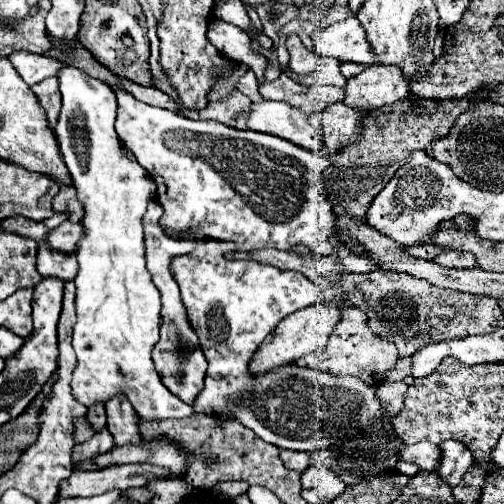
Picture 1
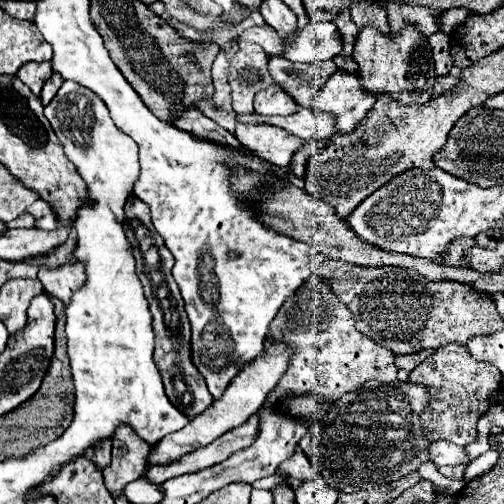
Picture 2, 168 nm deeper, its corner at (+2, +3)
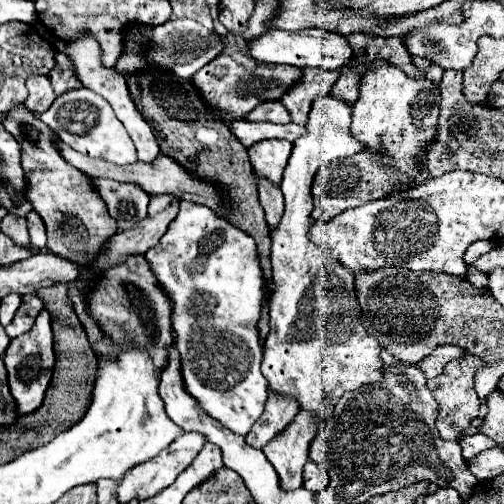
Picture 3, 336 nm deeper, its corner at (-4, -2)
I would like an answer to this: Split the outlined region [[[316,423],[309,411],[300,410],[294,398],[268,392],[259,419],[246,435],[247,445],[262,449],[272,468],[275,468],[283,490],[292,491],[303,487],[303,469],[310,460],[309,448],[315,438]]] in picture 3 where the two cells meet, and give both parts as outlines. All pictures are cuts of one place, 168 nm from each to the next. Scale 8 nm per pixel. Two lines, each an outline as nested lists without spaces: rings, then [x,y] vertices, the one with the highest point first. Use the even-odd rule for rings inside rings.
[[[268,392],[268,399],[261,416],[252,425],[250,433],[246,435],[247,445],[255,449],[263,449],[272,438],[287,429],[299,410],[300,407],[294,398]]]
[[[299,410],[283,433],[263,447],[272,468],[275,468],[283,490],[303,487],[303,469],[310,460],[309,448],[315,438],[316,423],[309,411]]]

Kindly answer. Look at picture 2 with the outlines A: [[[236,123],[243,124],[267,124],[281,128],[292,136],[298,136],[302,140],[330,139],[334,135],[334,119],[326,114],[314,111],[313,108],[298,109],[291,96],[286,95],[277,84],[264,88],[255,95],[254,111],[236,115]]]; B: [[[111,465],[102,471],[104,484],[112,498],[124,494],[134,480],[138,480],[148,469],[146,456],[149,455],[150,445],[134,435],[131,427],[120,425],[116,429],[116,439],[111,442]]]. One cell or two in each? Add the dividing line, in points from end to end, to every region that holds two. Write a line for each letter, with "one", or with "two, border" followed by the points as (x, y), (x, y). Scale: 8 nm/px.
A: two, border (297, 110), (289, 114), (263, 114), (256, 110), (254, 111)
B: one

